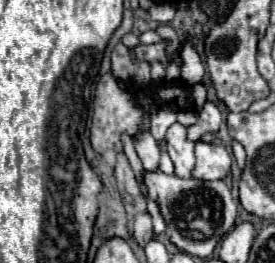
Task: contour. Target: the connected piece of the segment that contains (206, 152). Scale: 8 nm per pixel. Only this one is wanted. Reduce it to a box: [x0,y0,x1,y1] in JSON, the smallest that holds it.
[192,142,232,180]

